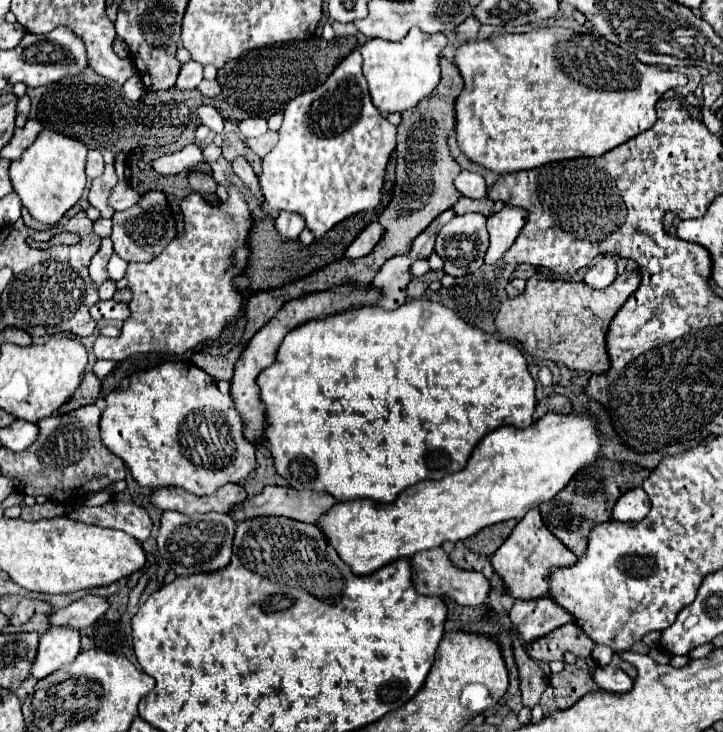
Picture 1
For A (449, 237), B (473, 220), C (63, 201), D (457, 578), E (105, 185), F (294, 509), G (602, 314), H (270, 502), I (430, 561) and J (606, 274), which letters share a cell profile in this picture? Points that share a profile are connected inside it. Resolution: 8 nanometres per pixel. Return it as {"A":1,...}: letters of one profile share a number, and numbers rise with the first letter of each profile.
{"A":1,"B":1,"C":2,"D":3,"E":4,"F":5,"G":6,"H":5,"I":3,"J":7}

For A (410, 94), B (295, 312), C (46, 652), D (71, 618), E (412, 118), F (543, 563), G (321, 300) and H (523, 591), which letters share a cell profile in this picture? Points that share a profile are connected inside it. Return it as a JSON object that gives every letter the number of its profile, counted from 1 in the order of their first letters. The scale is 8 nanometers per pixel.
{"A":1,"B":2,"C":3,"D":4,"E":5,"F":6,"G":2,"H":6}

